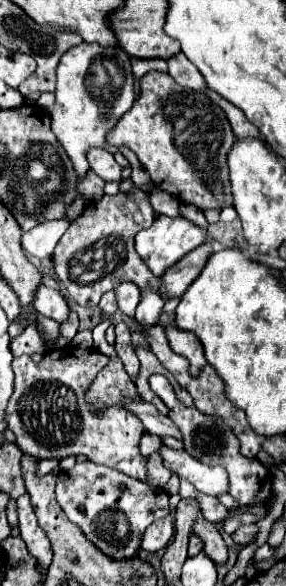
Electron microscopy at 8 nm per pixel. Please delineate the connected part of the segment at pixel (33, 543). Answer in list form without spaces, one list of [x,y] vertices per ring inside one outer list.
[[[29,495],[17,499],[17,515],[19,515],[19,531],[29,549],[29,553],[37,559],[37,563],[47,569],[51,563],[51,543],[47,535],[37,525],[37,517],[29,503]]]

